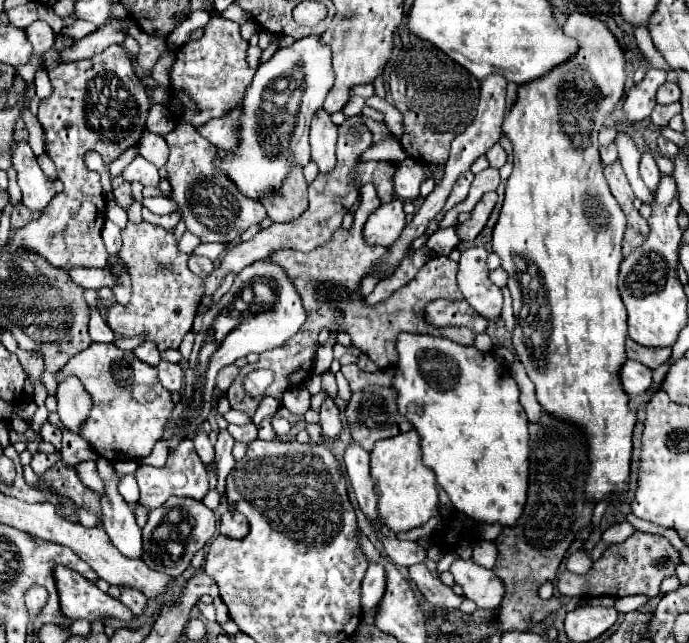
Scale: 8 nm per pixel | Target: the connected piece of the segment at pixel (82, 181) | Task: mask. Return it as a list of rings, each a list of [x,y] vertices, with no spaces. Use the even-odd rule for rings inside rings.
[[[115,44],[89,60],[53,66],[49,70],[49,80],[53,84],[53,92],[49,98],[41,100],[37,118],[45,130],[45,140],[47,140],[45,152],[55,162],[57,178],[65,184],[65,188],[61,194],[57,194],[49,202],[49,208],[45,208],[45,212],[41,212],[41,216],[37,220],[31,220],[27,226],[13,232],[9,246],[11,246],[11,250],[19,250],[19,248],[33,250],[33,252],[41,254],[45,260],[49,260],[53,266],[59,266],[59,268],[79,268],[79,266],[105,268],[107,266],[107,248],[101,238],[101,228],[106,221],[106,199],[101,194],[99,174],[83,170],[83,152],[95,150],[103,156],[105,162],[113,162],[125,148],[139,142],[139,136],[145,130],[147,110],[149,110],[151,102],[149,102],[145,86],[141,84],[139,76],[135,74],[135,70],[131,66],[129,54],[125,52],[123,46],[115,46]]]

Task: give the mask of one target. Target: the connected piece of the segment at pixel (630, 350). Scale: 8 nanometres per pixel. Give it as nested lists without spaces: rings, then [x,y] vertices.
[[[627,338],[627,358],[645,364],[651,370],[663,364],[669,356],[671,356],[671,348],[641,348],[641,344],[633,344],[633,340]]]

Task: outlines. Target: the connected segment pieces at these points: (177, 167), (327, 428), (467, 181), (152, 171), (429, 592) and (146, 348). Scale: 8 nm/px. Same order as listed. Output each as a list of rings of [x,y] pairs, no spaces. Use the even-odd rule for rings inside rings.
[[[213,14],[203,36],[199,40],[185,42],[177,50],[169,72],[171,94],[181,102],[181,114],[175,118],[177,126],[163,136],[169,146],[165,170],[173,188],[171,200],[177,202],[181,220],[201,242],[235,242],[241,232],[255,222],[263,222],[267,216],[265,208],[257,200],[241,196],[229,176],[225,176],[225,172],[217,172],[217,148],[197,134],[201,124],[213,116],[229,112],[245,96],[245,90],[255,76],[255,70],[245,60],[245,52],[247,42],[239,34],[239,24],[223,18],[221,14]]]
[[[327,398],[321,406],[321,420],[319,426],[323,428],[323,436],[329,440],[335,440],[341,432],[341,408],[335,404],[335,400]]]
[[[465,172],[465,174],[457,180],[457,184],[455,184],[455,188],[453,188],[453,192],[451,192],[447,204],[443,206],[443,214],[449,212],[455,204],[459,204],[459,202],[463,202],[463,200],[467,198],[471,184],[473,184],[473,172]]]
[[[137,156],[137,160],[133,160],[121,174],[125,180],[129,182],[141,182],[143,186],[155,186],[159,182],[159,172],[157,166],[153,166],[151,162],[147,162],[143,156]]]
[[[425,564],[409,566],[409,576],[425,596],[425,600],[437,608],[455,610],[461,606],[465,596],[457,596],[449,586],[445,586],[437,576],[433,576]]]
[[[149,340],[137,346],[137,356],[139,356],[143,362],[151,364],[151,366],[157,366],[159,360],[161,360],[161,358],[159,358],[159,350],[157,350],[157,346],[155,346],[155,344],[149,344]]]

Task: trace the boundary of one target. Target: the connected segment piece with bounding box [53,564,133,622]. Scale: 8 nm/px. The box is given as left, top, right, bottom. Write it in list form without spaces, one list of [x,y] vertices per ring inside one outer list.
[[[63,564],[53,566],[53,578],[59,592],[61,612],[71,620],[85,618],[95,622],[101,614],[129,620],[133,614],[119,600],[111,598],[107,592],[101,592],[93,582],[83,578],[79,572],[65,568]]]

